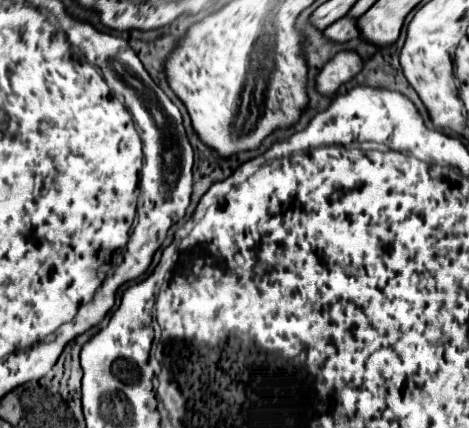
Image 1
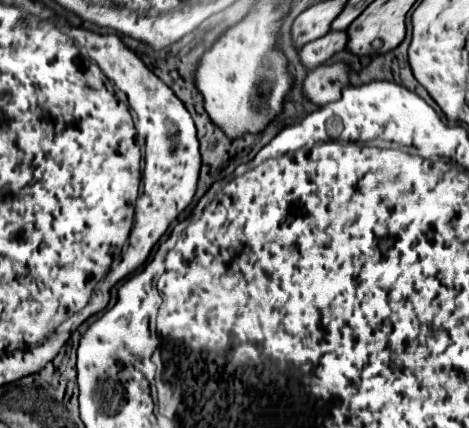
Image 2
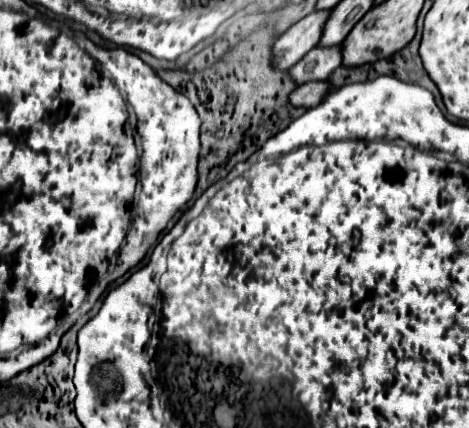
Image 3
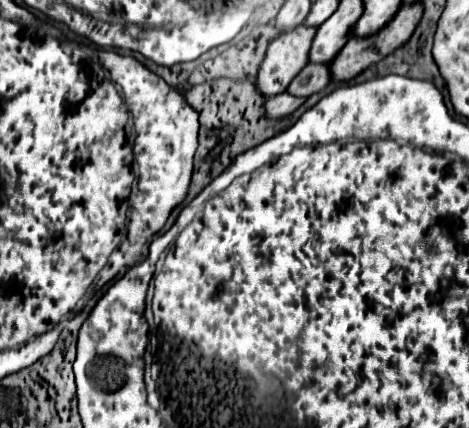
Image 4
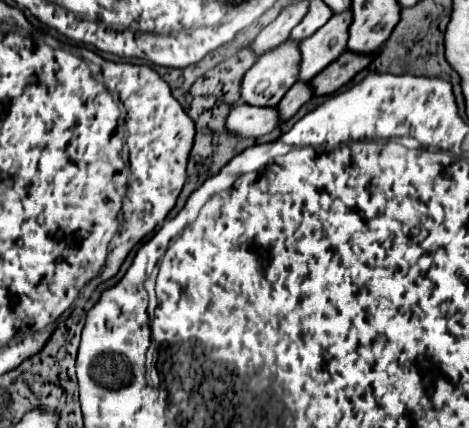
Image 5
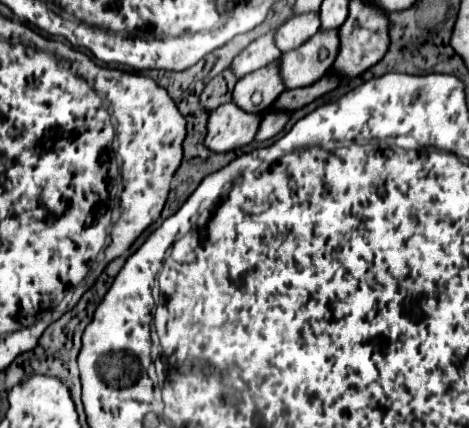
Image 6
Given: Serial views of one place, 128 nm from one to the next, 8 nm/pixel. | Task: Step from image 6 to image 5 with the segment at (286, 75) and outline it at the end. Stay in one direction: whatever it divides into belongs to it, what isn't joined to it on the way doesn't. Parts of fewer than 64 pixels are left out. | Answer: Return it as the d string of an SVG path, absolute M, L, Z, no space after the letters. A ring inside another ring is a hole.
M346 10L344 14L332 16L320 30L300 42L300 82L310 82L320 70L332 64L346 50L350 22L352 12Z

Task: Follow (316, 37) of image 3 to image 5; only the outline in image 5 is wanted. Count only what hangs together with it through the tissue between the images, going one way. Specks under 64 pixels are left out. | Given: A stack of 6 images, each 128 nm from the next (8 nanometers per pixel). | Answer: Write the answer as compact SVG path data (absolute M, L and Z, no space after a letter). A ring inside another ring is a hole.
M286 40L284 44L280 44L272 52L266 52L264 56L260 56L242 80L242 90L240 90L242 102L246 102L250 106L274 108L282 100L282 96L296 84L296 80L298 80L296 78L298 76L298 60L300 60L300 50L298 50L298 44L292 42L292 40Z

